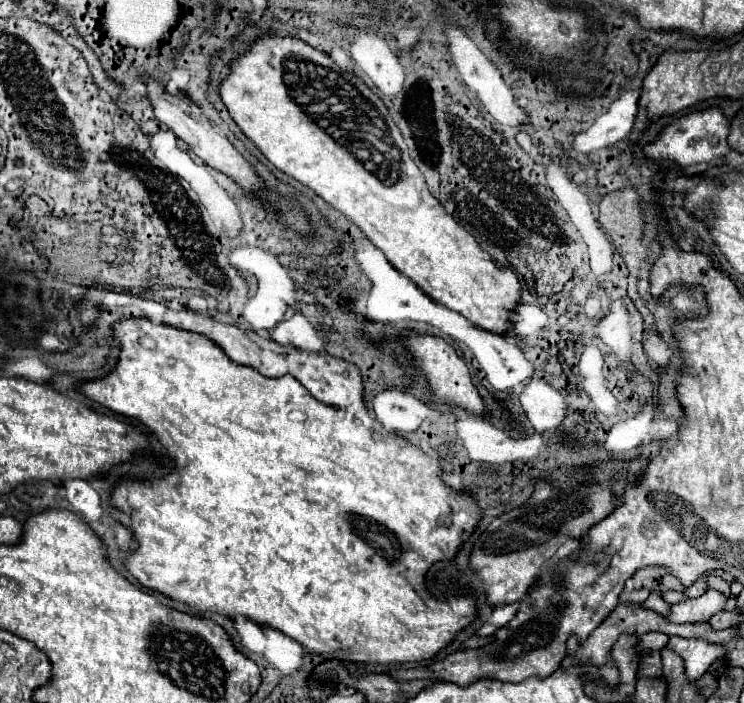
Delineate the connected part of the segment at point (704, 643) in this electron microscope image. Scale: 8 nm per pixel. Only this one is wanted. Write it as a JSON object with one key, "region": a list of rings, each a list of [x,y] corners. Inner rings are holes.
{"region":[[[671,636],[667,642],[667,648],[671,648],[673,652],[677,652],[683,658],[685,676],[691,682],[699,680],[715,660],[727,660],[725,648],[721,644],[713,644],[705,638]]]}

